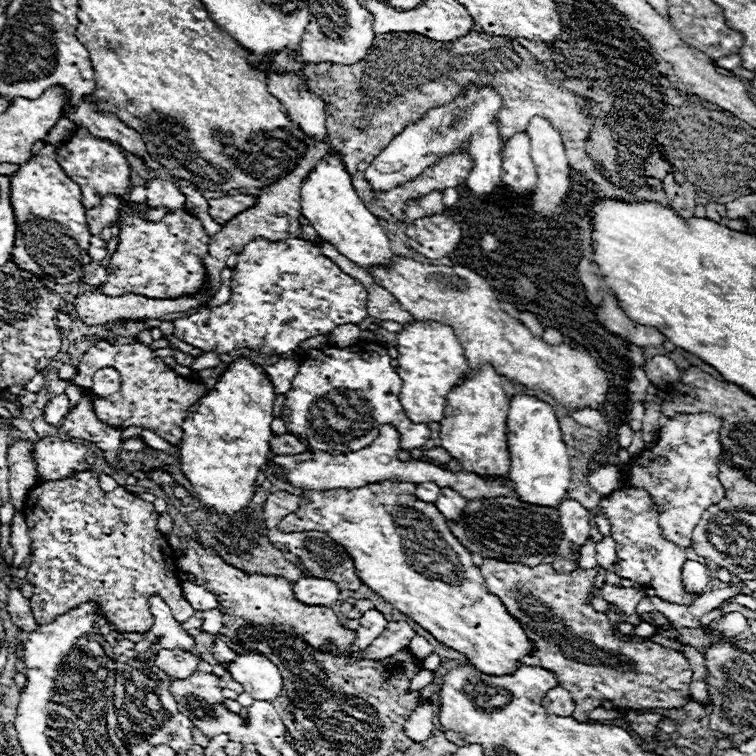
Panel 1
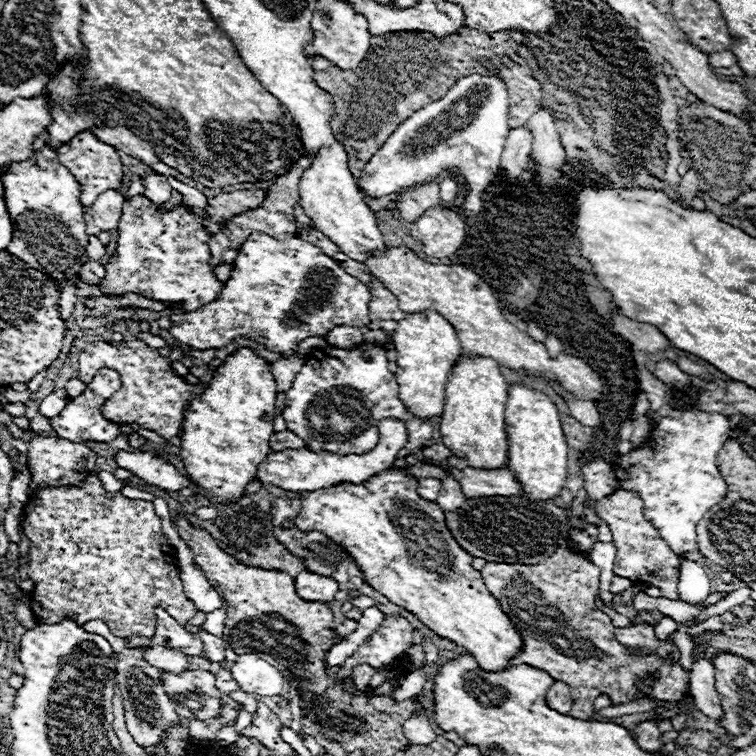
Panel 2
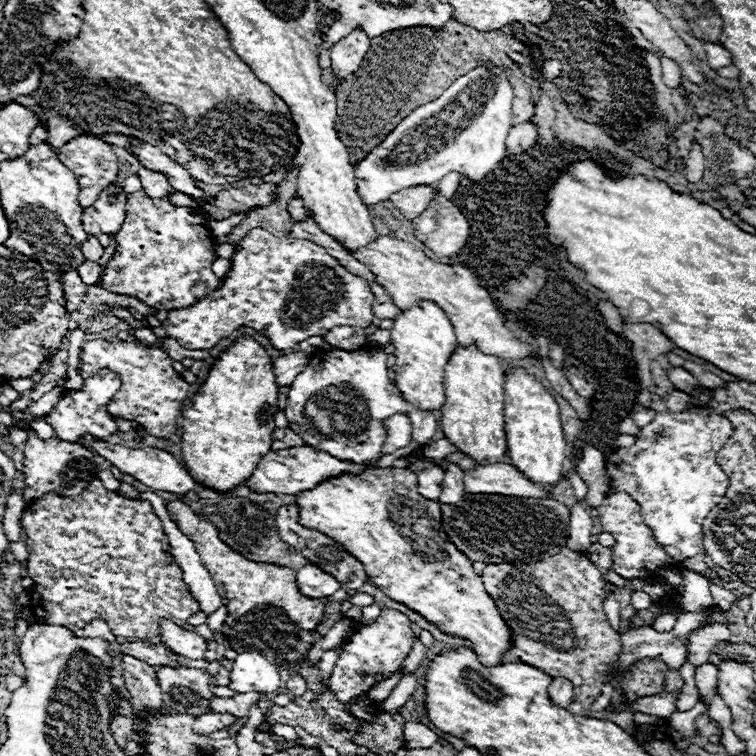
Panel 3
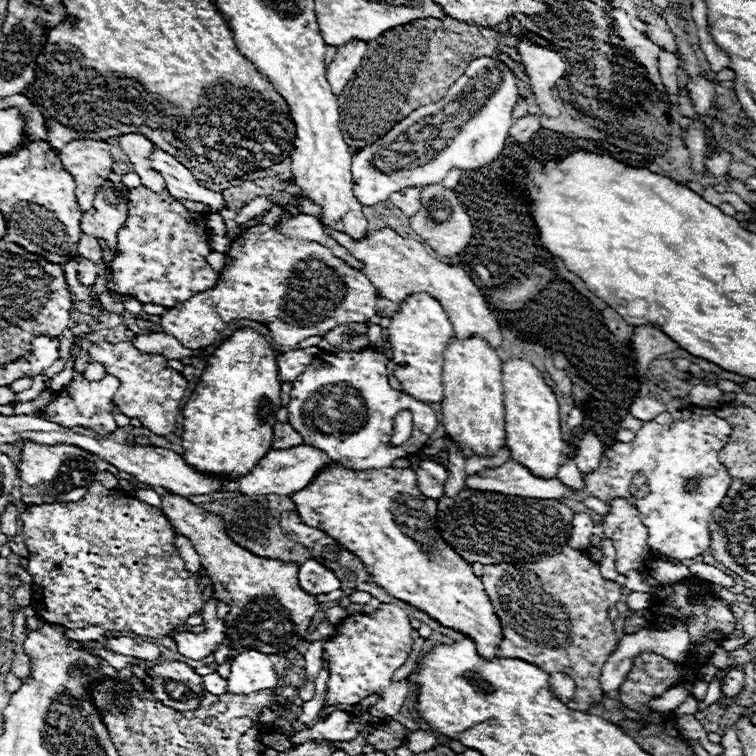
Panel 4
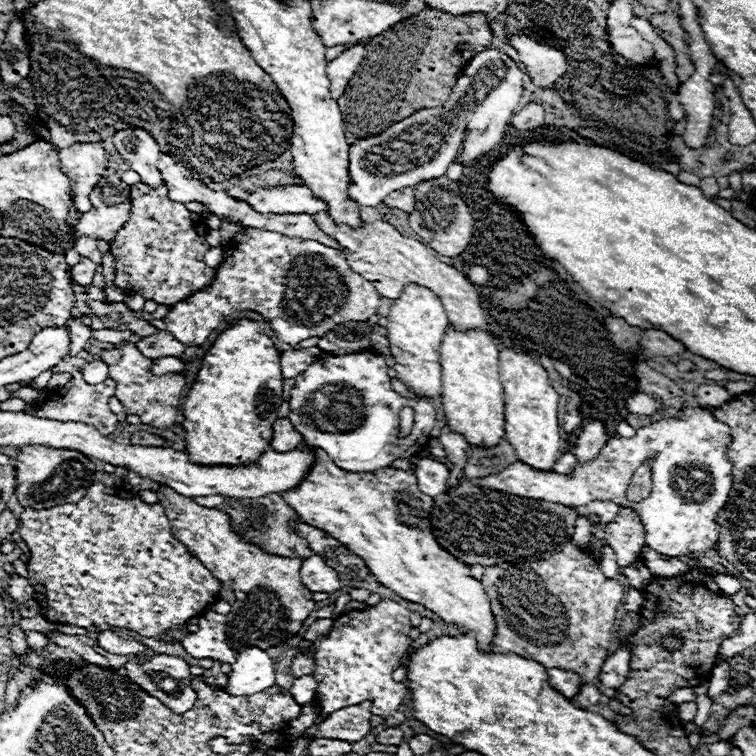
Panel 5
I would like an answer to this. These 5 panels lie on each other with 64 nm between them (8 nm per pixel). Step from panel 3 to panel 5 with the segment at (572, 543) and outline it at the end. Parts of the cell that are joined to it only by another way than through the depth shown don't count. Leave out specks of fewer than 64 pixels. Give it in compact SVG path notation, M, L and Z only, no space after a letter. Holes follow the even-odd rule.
M580 516L576 522L576 530L572 534L572 544L574 546L586 546L592 540L592 522L586 516Z

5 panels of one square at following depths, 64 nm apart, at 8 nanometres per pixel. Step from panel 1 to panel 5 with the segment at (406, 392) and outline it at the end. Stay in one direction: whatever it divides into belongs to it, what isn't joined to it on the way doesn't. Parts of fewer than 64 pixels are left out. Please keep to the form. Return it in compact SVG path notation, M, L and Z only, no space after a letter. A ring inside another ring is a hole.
M408 284L402 294L394 300L394 304L390 306L390 312L388 312L388 334L386 338L390 340L390 352L396 360L396 366L394 370L398 372L398 380L404 382L414 394L418 396L440 396L442 394L442 382L440 382L440 376L442 376L442 368L440 368L440 342L442 342L442 336L444 336L444 330L448 328L448 316L440 304L440 298L436 298L436 294L432 294L432 290L424 288L424 286L416 286L416 284Z

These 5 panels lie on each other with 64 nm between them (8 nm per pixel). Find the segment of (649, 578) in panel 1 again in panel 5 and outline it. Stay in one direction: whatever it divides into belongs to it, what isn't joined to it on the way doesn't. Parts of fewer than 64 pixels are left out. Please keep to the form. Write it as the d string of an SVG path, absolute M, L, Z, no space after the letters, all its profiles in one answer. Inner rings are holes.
M620 508L616 520L604 526L604 544L608 544L614 550L618 566L628 566L640 560L640 546L644 544L644 526L640 518L630 508Z

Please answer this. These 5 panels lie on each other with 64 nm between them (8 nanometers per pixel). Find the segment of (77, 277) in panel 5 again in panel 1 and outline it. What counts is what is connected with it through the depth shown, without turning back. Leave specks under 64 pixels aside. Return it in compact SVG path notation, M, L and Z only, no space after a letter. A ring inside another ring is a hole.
M90 262L82 270L82 282L90 284L90 286L100 286L106 282L106 278L108 278L108 268L98 262Z

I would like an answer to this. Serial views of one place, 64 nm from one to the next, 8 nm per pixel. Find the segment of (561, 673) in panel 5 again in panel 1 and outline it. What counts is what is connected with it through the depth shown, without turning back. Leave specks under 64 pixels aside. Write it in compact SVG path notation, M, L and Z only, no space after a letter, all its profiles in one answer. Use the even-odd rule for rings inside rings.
M562 686L552 688L552 690L544 696L542 706L546 708L546 712L556 714L556 716L570 716L572 710L574 710L574 702L572 702L568 690L564 690Z

